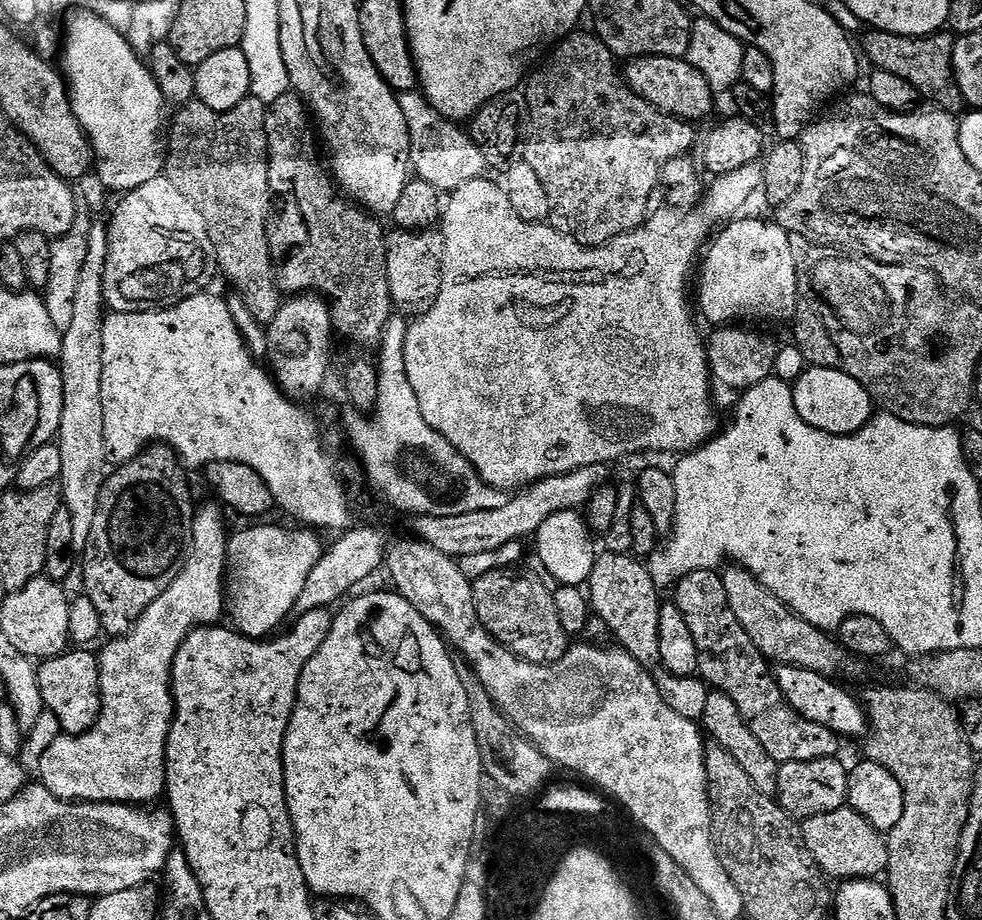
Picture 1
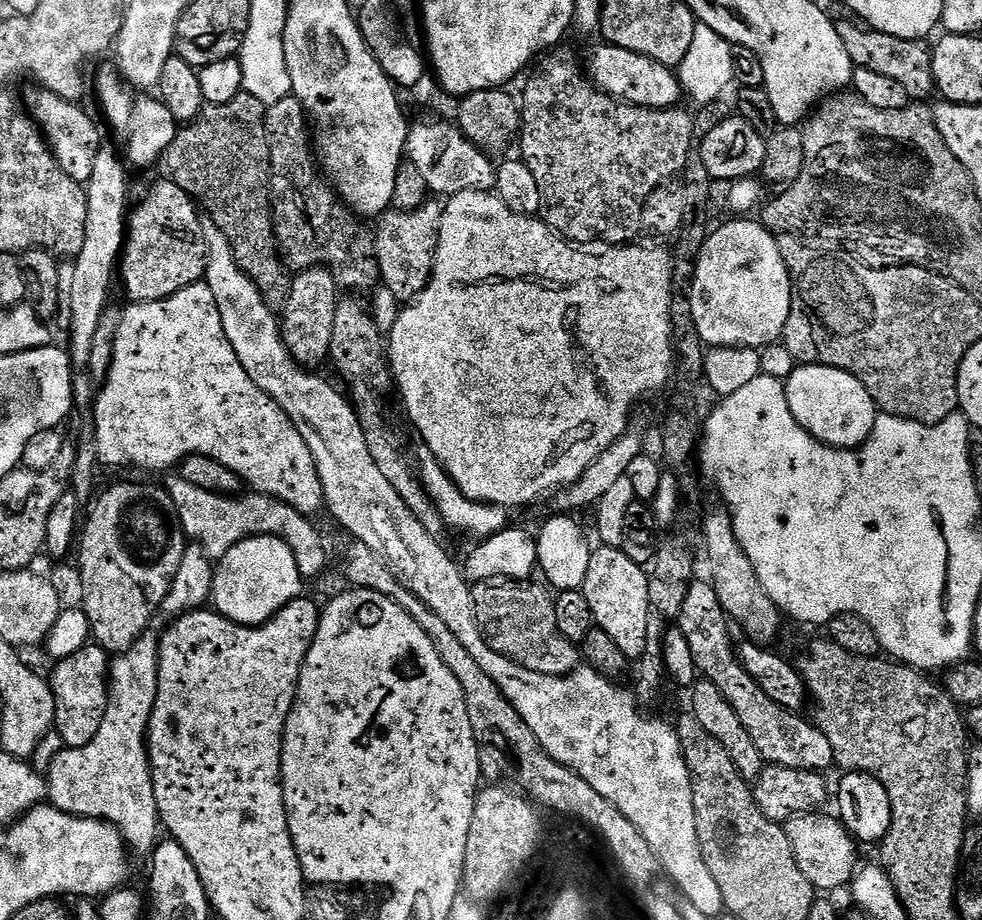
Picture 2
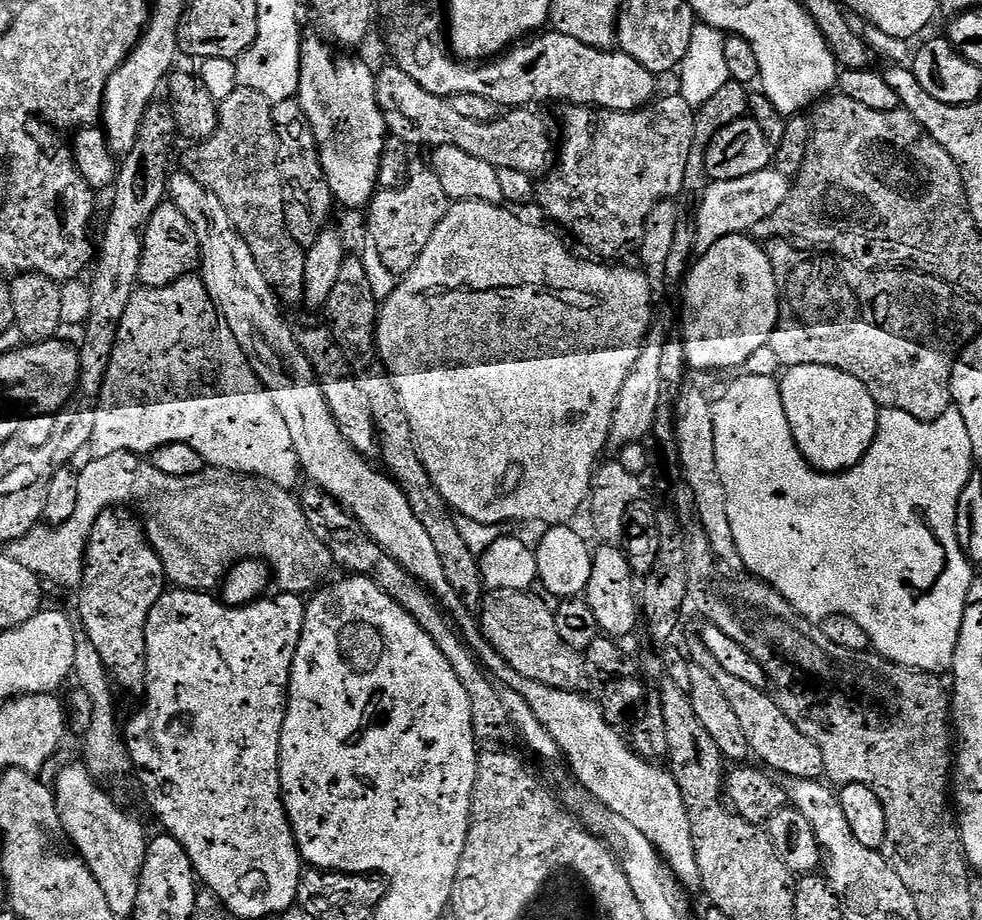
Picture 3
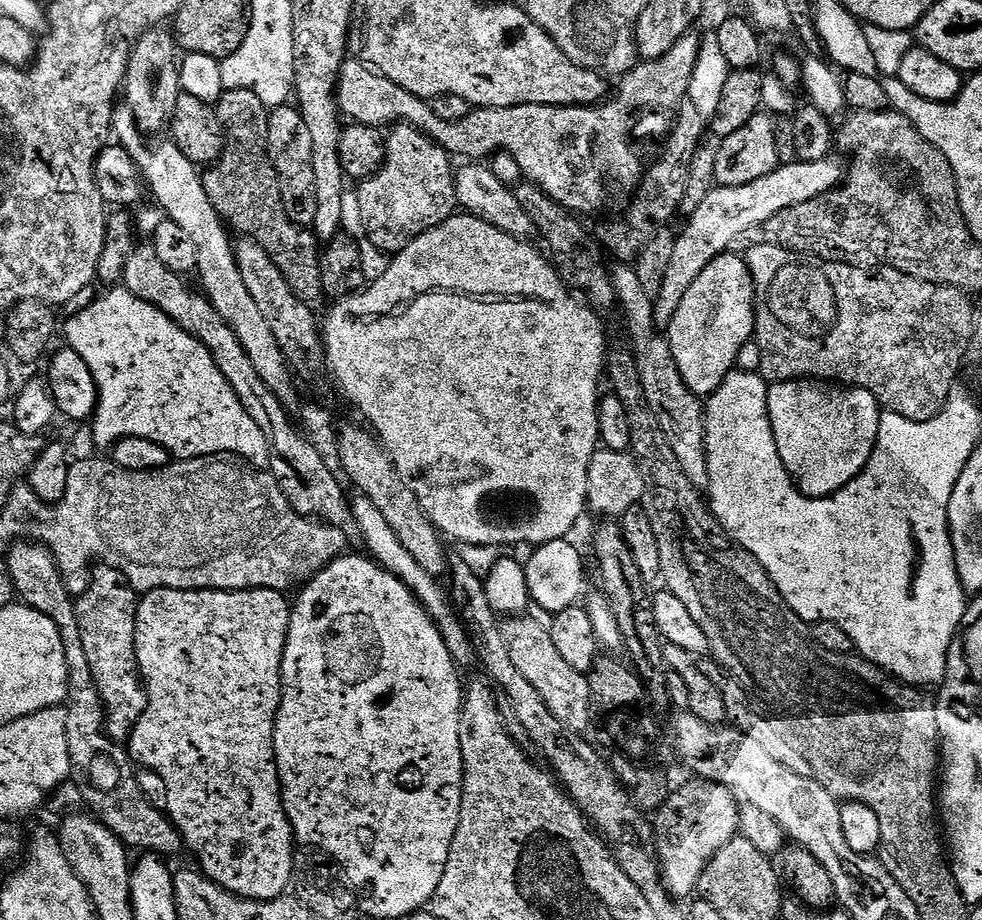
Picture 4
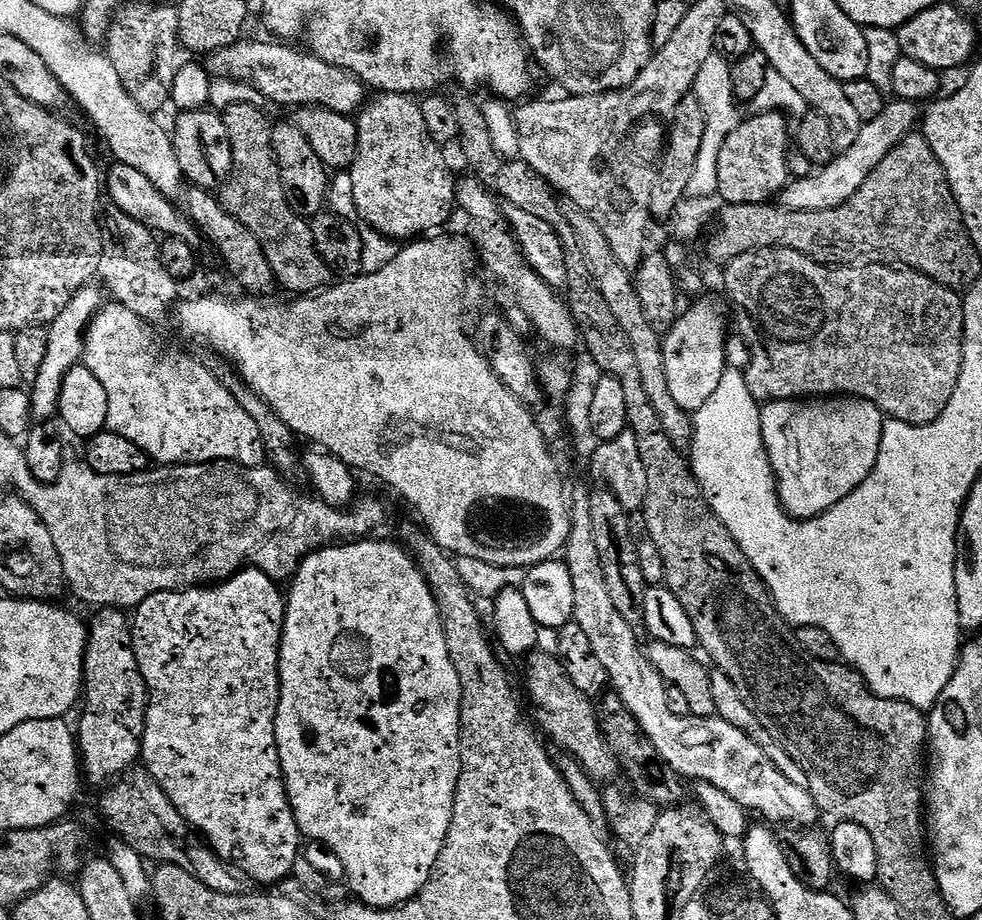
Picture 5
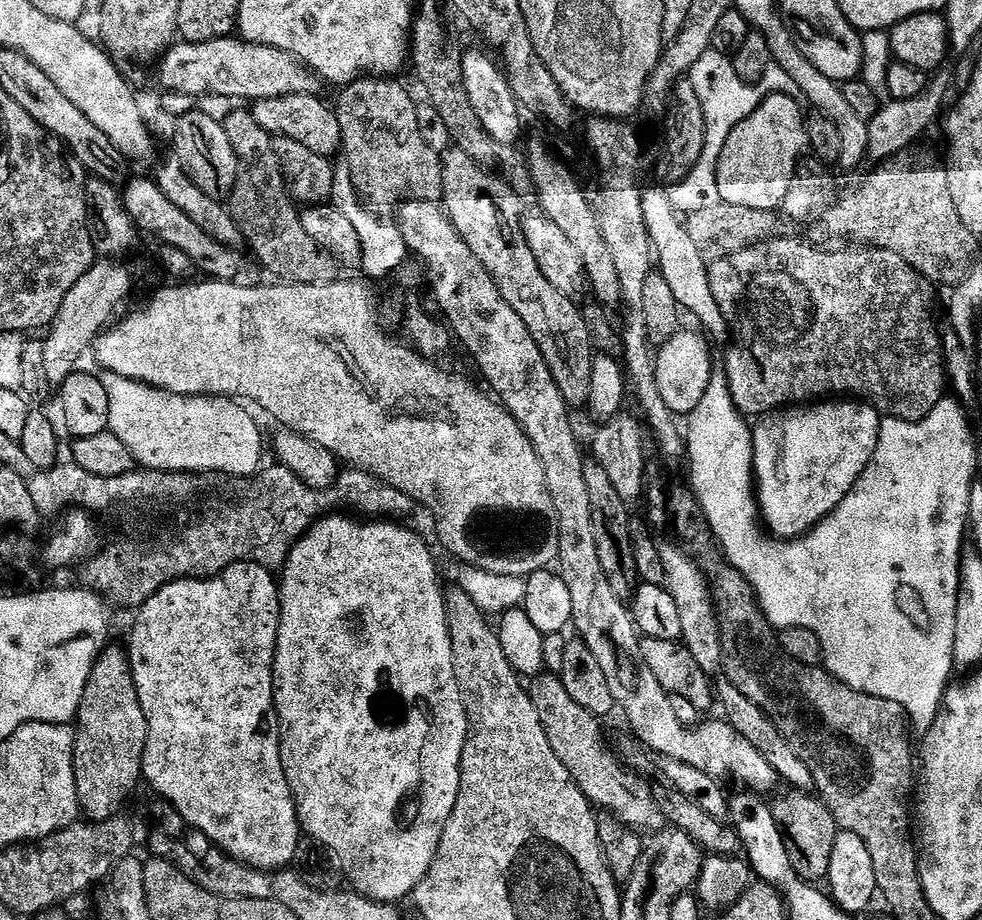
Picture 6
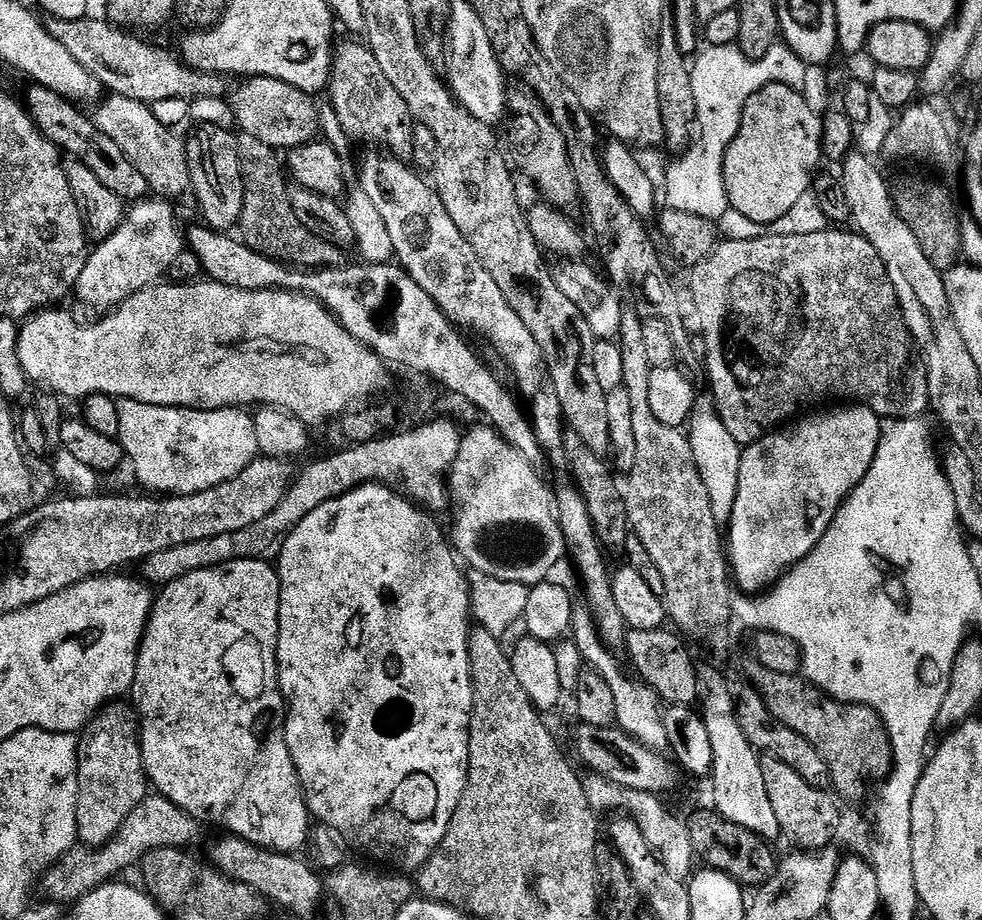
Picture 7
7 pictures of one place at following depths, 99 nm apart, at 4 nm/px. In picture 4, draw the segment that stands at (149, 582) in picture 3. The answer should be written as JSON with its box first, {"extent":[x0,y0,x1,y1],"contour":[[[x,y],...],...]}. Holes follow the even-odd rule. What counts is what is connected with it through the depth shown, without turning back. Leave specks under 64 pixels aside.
{"extent":[76,566,148,742],"contour":[[[107,566],[97,567],[93,571],[89,588],[76,600],[78,630],[82,634],[82,650],[86,650],[86,658],[90,662],[90,674],[94,674],[94,686],[98,690],[100,700],[104,703],[102,728],[108,739],[113,742],[127,741],[148,705],[148,689],[144,687],[140,675],[140,667],[136,657],[136,643],[134,642],[137,603],[138,593],[136,589],[125,580],[118,569]]]}

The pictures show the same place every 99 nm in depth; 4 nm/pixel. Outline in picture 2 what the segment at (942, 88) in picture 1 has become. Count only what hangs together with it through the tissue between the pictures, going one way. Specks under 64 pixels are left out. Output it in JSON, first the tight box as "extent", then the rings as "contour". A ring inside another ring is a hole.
{"extent":[836,19,935,102],"contour":[[[837,19],[836,29],[856,68],[876,71],[877,74],[883,74],[886,78],[901,83],[911,101],[924,102],[933,96],[935,84],[931,49],[923,41],[894,38],[885,32],[866,29],[861,25],[858,27],[854,24],[855,21],[848,20]]]}

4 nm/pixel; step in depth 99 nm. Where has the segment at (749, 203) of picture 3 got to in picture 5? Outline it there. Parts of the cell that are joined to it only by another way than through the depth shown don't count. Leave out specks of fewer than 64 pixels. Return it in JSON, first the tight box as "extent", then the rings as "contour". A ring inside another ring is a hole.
{"extent":[778,99,922,212],"contour":[[[893,99],[885,103],[882,114],[878,118],[861,123],[858,142],[850,146],[850,150],[837,154],[830,163],[823,165],[819,170],[813,171],[811,176],[801,180],[792,180],[788,187],[780,193],[778,200],[785,208],[792,212],[817,212],[818,210],[834,210],[845,204],[870,178],[870,174],[908,136],[917,131],[922,120],[922,112],[911,100]]]}

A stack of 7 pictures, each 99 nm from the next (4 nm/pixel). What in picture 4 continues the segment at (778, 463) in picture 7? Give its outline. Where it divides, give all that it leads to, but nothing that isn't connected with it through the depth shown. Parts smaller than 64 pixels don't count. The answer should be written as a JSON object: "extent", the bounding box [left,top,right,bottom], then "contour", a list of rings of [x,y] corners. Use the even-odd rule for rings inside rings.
{"extent":[768,379,882,496],"contour":[[[815,379],[782,380],[768,390],[768,417],[786,470],[803,496],[833,496],[868,464],[878,438],[882,409],[870,394]]]}

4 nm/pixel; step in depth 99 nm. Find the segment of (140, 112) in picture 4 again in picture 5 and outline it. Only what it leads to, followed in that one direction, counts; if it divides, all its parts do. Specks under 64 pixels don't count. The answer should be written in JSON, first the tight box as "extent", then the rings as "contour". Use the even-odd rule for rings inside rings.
{"extent":[106,3,182,113],"contour":[[[125,3],[117,11],[106,33],[106,55],[114,66],[126,92],[144,112],[159,113],[171,101],[173,82],[182,65],[182,45],[178,30],[178,11],[155,8],[152,4]]]}

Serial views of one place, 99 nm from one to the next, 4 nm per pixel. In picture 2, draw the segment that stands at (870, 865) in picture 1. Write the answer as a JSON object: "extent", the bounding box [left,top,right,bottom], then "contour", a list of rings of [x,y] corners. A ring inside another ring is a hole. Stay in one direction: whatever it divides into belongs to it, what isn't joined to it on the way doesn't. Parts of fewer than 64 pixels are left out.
{"extent":[787,811,858,894],"contour":[[[823,811],[804,812],[787,821],[788,837],[802,874],[821,893],[832,894],[835,888],[847,889],[858,871],[853,833],[835,815],[823,816]]]}

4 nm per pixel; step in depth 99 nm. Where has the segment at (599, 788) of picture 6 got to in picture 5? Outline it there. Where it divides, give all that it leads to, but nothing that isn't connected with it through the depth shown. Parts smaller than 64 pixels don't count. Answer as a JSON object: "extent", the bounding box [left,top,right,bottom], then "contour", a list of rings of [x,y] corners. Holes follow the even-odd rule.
{"extent":[527,651,622,782],"contour":[[[533,651],[527,657],[528,692],[532,695],[532,704],[540,715],[539,727],[560,747],[561,753],[575,758],[584,767],[590,779],[597,782],[612,782],[621,775],[622,765],[604,741],[600,723],[596,717],[598,708],[595,703],[570,682],[564,664],[559,655]]]}

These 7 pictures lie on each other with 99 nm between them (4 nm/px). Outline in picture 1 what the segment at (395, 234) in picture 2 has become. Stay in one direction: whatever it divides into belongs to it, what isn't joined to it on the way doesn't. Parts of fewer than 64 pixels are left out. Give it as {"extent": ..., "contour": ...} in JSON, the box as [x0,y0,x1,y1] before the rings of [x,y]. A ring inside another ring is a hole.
{"extent":[386,230,444,318],"contour":[[[392,230],[387,233],[386,278],[392,302],[397,313],[408,318],[423,316],[436,305],[438,290],[442,286],[444,261],[444,233],[440,230],[407,232]]]}

